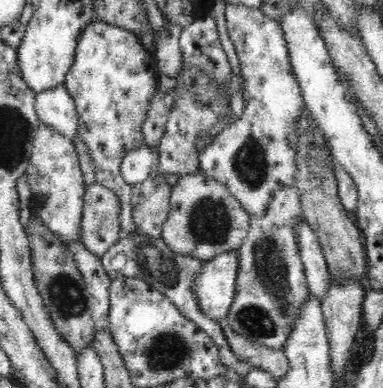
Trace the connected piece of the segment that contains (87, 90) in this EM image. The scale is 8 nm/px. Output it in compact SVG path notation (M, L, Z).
M94 20L81 30L78 37L74 63L66 75L65 85L69 95L74 99L78 115L78 135L85 142L87 151L93 159L96 182L117 194L121 204L120 231L133 233L136 225L133 223L132 189L120 172L120 165L125 154L130 149L144 145L141 131L143 120L150 99L159 88L159 70L155 52L151 53L141 45L139 38L133 32L104 21Z

